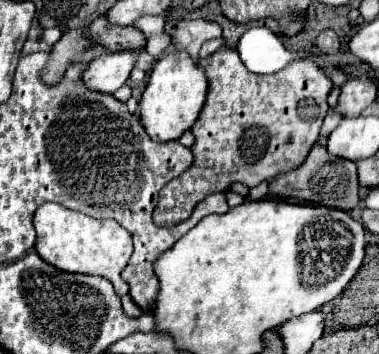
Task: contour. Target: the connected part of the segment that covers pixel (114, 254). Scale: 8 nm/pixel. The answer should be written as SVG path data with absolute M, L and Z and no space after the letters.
M43 203L33 215L33 225L37 231L37 249L35 251L39 253L39 257L43 261L47 261L49 265L53 265L61 271L105 277L113 283L115 293L119 297L127 295L129 285L121 279L121 271L133 253L133 243L131 243L131 233L125 227L121 227L117 221L91 219L89 215L71 211L63 205Z

